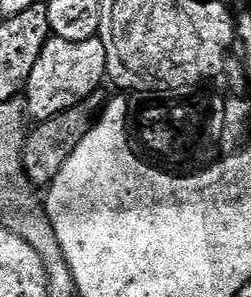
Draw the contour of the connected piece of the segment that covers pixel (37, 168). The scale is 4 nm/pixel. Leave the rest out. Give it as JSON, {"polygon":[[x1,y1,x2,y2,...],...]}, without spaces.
{"polygon":[[98,90,93,92,85,101,57,113,57,117,49,117,44,123,35,123,26,132,23,141,23,174,27,176,27,182,35,189,46,189,51,186,52,181,57,177,61,165,69,161,73,149,81,145,85,133,94,125,99,118,104,107,107,106,108,96,103,96,104,92]]}

